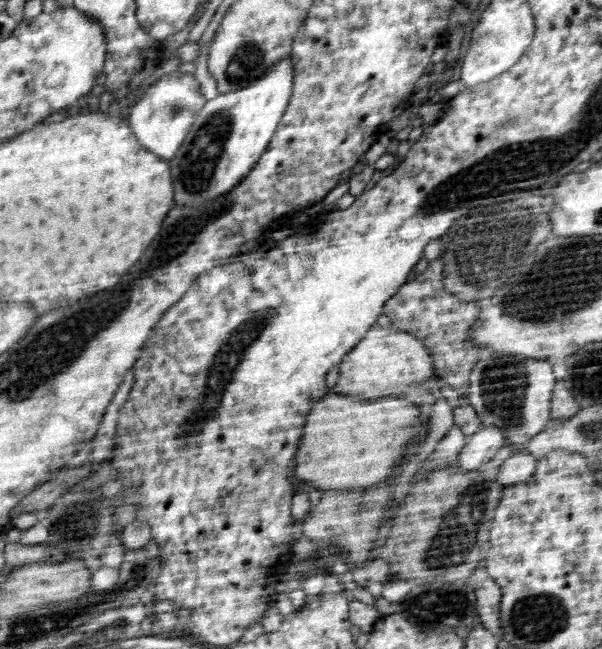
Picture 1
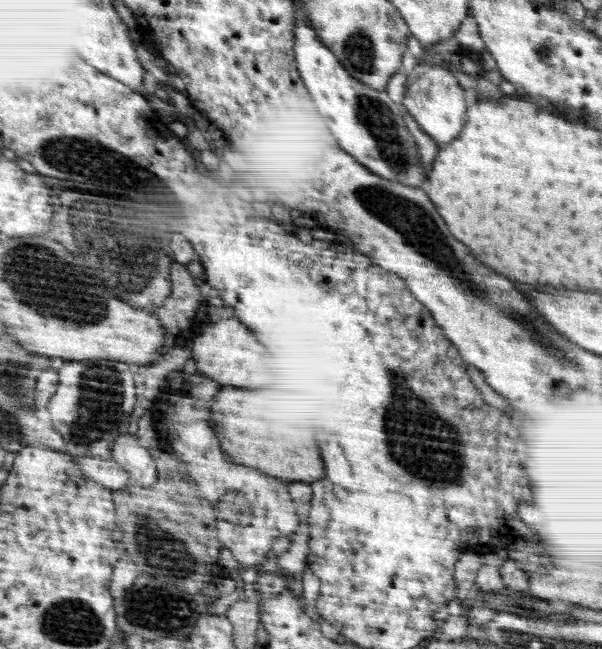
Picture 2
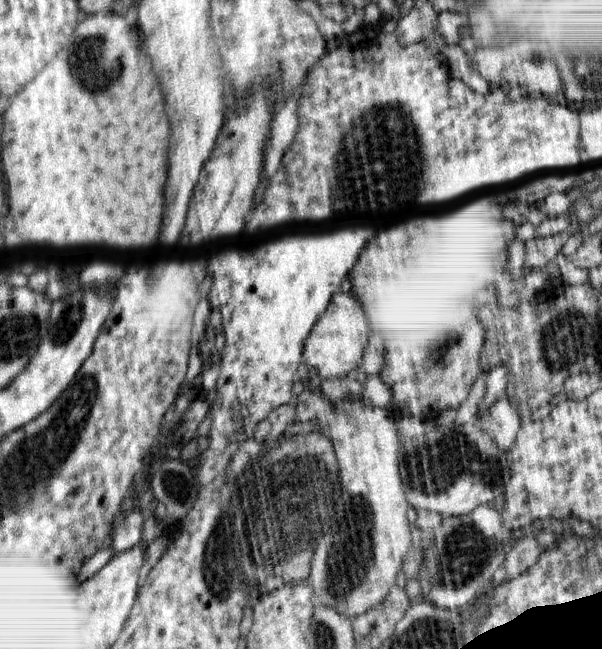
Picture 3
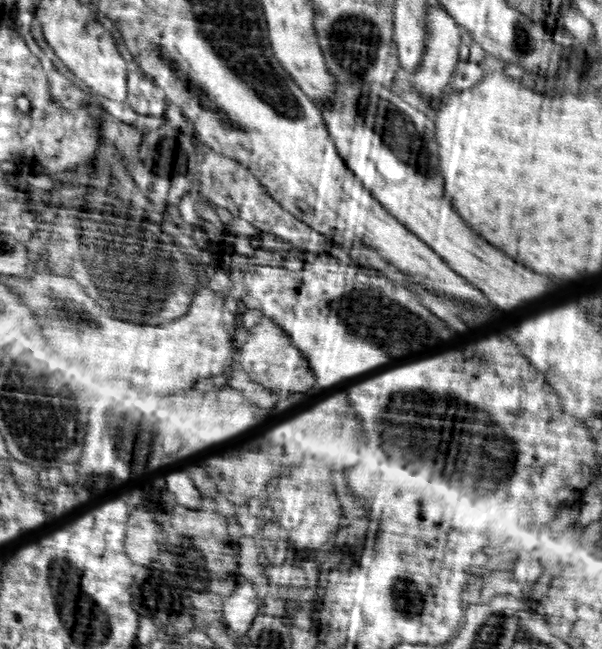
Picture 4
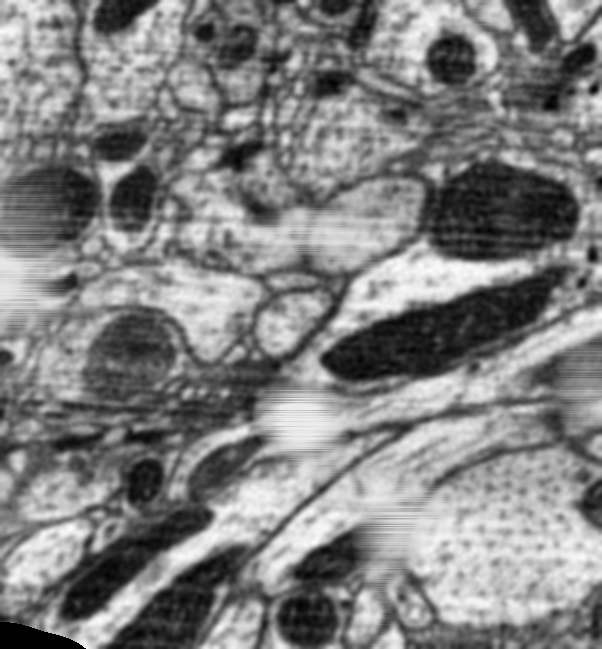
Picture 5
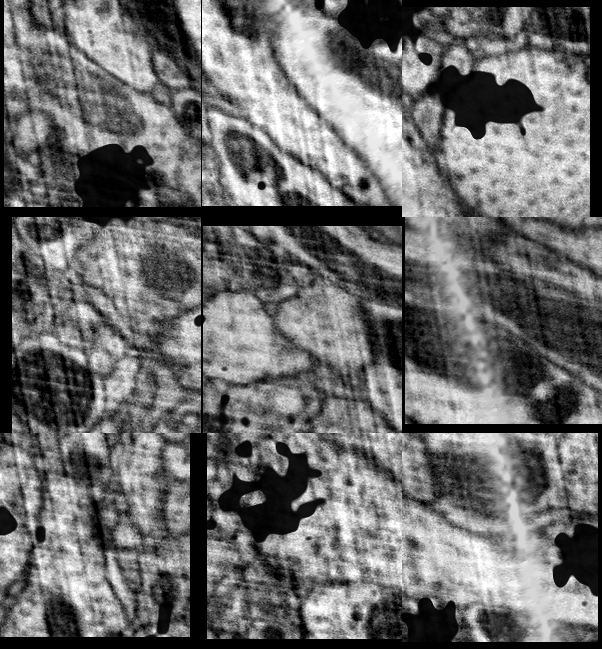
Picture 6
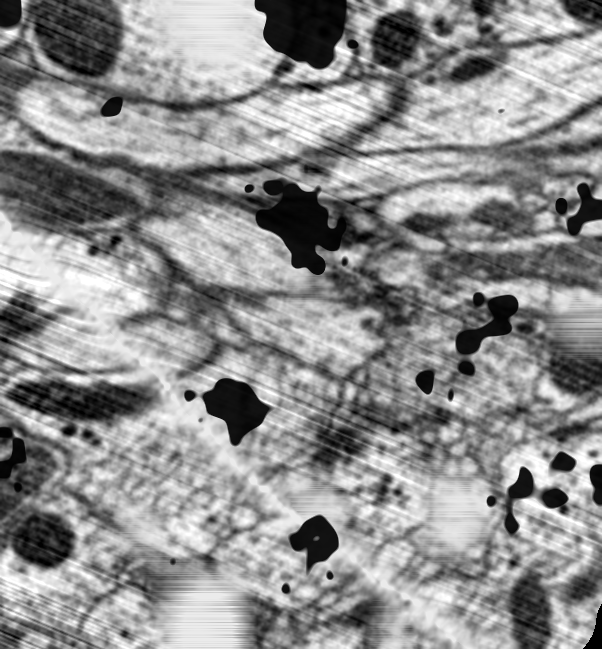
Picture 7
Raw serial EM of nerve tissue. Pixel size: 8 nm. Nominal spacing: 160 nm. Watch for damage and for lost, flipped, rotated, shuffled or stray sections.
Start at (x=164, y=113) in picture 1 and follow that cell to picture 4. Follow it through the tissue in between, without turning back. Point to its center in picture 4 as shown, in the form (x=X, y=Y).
(x=435, y=76)

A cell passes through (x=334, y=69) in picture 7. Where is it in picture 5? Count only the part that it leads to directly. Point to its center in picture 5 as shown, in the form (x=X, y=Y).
(x=369, y=621)

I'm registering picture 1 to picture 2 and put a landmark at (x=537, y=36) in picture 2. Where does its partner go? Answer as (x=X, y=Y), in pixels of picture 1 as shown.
(x=64, y=36)

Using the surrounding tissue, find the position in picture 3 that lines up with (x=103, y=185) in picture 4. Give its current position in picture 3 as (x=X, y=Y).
(x=223, y=541)

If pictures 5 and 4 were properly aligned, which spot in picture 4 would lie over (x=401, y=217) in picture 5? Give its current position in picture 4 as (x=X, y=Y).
(x=366, y=431)

